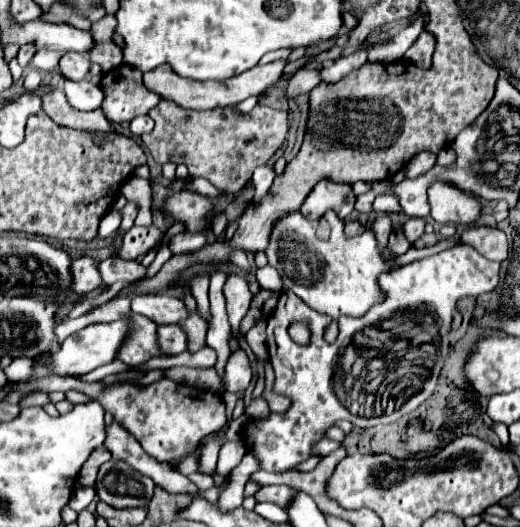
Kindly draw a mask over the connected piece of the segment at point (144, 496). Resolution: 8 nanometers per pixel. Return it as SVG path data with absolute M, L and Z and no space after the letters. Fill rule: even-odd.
M121 460L101 464L97 472L97 496L113 508L143 508L151 502L155 484Z

